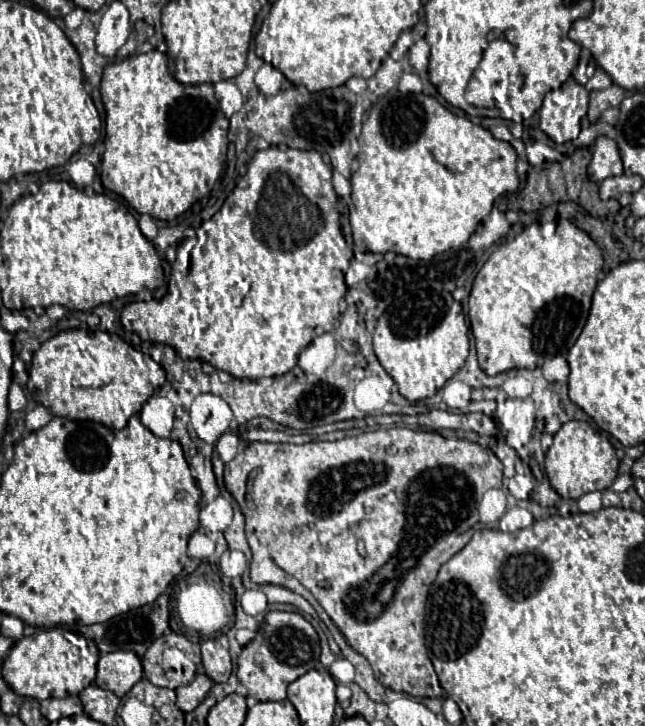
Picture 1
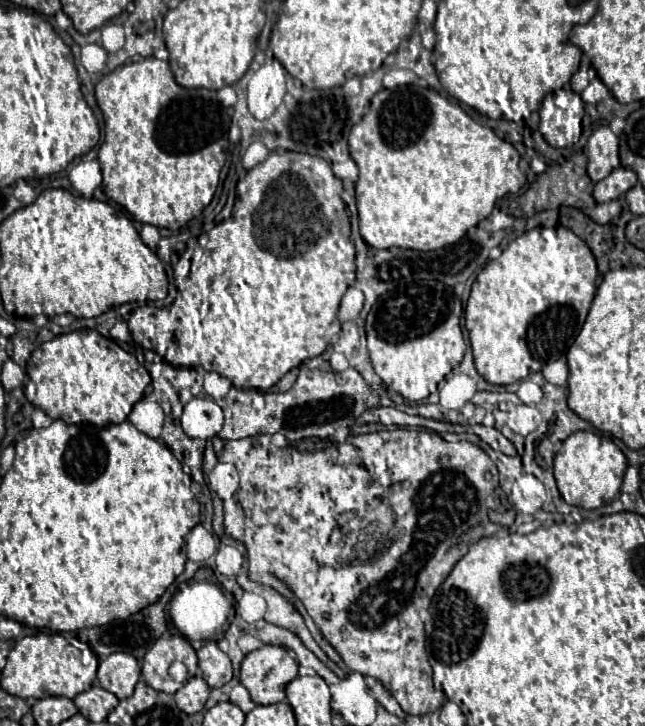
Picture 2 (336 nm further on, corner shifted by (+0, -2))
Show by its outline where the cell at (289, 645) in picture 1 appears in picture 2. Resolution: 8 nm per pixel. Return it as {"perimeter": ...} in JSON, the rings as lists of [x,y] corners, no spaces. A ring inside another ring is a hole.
{"perimeter":[[[266,644],[242,660],[240,682],[256,704],[276,704],[286,698],[284,688],[298,676],[298,662],[282,646]]]}

